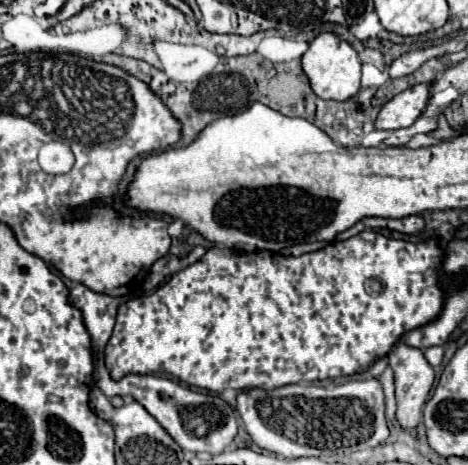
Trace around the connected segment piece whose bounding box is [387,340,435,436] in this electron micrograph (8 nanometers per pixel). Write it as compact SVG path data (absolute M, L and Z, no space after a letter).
M397 342L391 352L389 352L389 366L395 372L395 398L397 398L397 420L403 428L409 430L411 436L415 436L415 426L421 422L421 412L423 404L429 398L429 392L435 382L435 370L433 366L425 360L423 352L419 348L407 346L405 342Z

